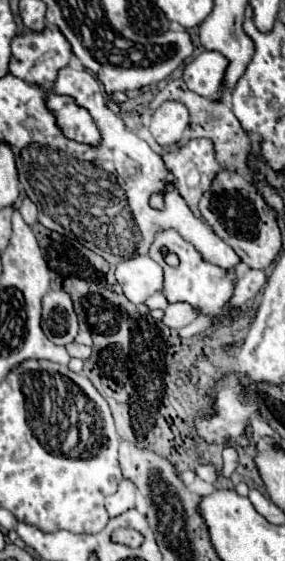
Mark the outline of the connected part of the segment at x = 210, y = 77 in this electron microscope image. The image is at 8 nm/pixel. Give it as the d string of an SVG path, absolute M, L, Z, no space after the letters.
M205 50L191 64L187 64L183 80L189 90L201 96L213 96L223 86L227 66L229 60L221 52Z

